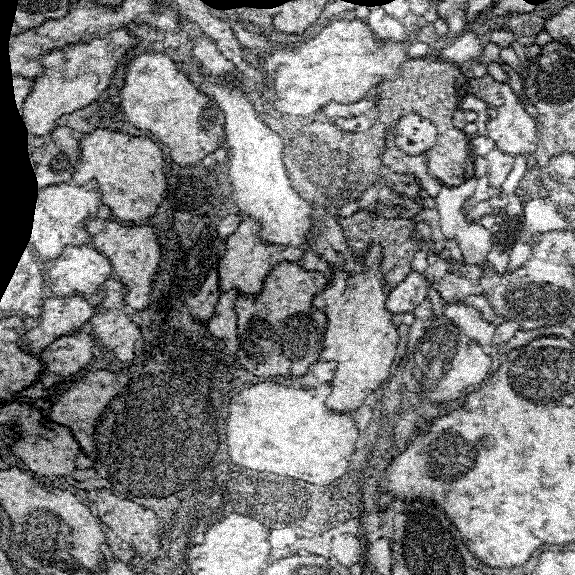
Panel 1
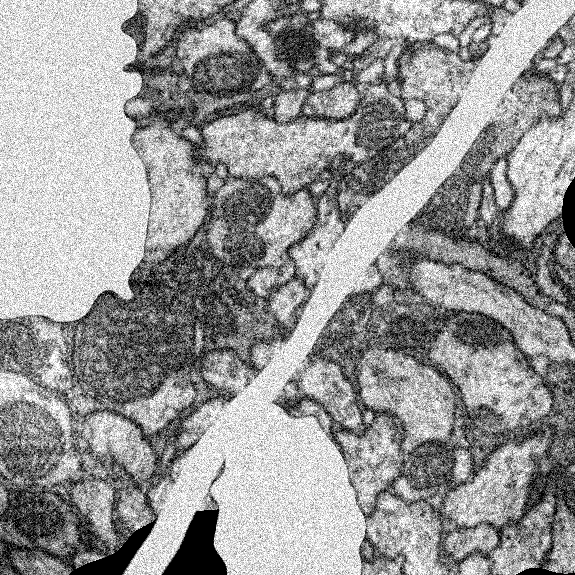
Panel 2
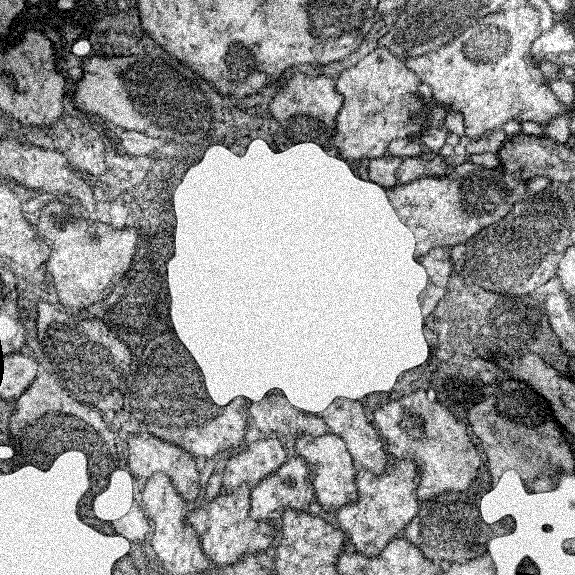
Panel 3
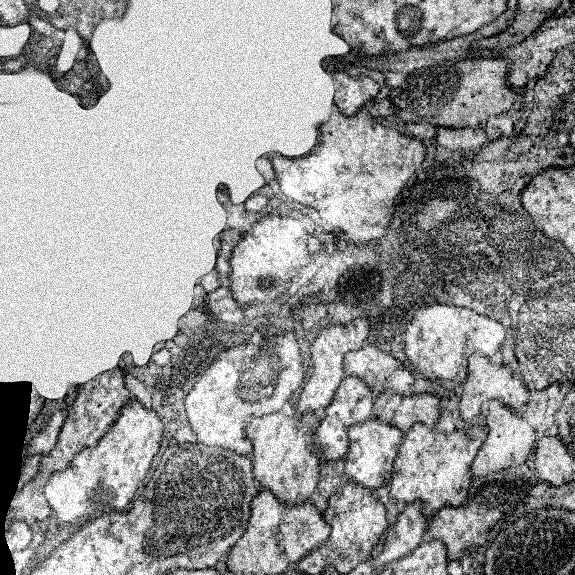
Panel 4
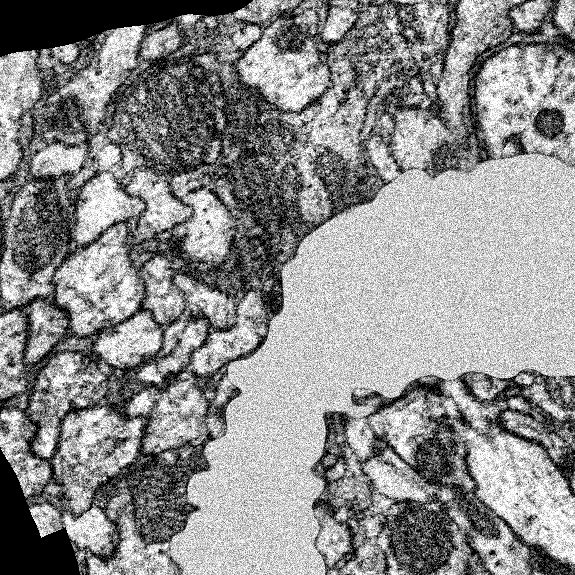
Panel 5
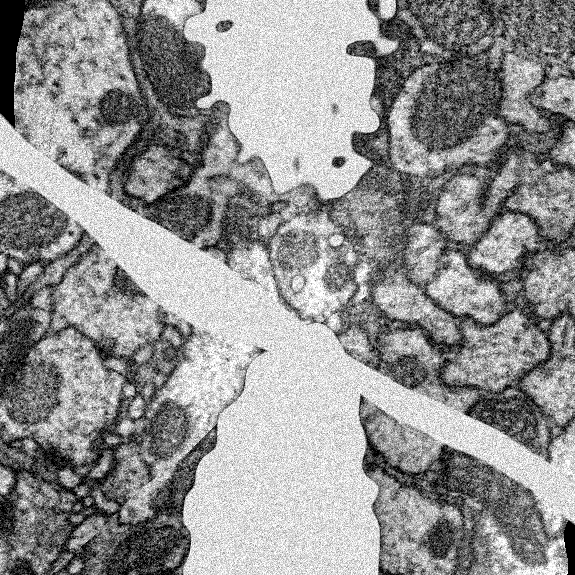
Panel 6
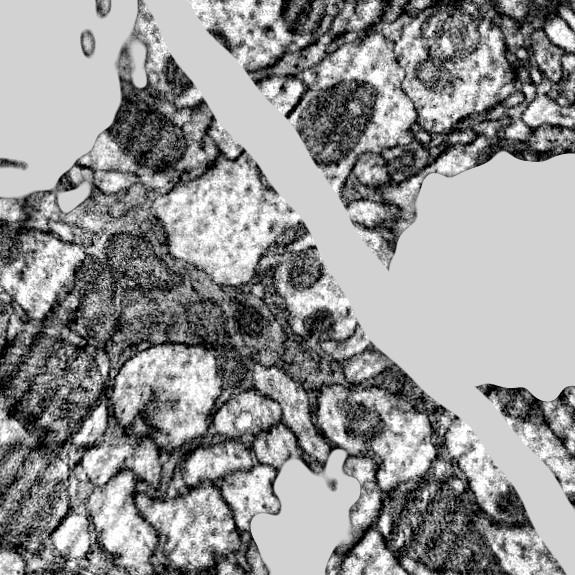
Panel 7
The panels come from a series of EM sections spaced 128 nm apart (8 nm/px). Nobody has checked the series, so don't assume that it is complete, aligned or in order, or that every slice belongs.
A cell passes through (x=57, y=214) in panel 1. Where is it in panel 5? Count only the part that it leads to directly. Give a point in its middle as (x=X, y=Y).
(x=176, y=413)

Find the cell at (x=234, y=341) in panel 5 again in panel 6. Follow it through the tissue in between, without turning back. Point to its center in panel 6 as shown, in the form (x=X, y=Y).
(x=393, y=296)

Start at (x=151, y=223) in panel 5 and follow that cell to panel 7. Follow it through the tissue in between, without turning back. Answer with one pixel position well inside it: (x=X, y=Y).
(x=119, y=451)

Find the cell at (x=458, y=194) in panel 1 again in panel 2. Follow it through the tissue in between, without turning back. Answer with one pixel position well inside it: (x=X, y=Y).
(x=333, y=37)

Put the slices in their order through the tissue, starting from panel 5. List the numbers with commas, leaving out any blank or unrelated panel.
5, 4, 7, 6, 3, 2, 1

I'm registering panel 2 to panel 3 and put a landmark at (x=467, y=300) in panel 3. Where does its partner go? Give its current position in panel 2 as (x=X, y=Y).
(x=419, y=237)

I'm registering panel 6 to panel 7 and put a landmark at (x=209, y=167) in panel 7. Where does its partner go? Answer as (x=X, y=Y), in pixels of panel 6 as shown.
(x=194, y=150)

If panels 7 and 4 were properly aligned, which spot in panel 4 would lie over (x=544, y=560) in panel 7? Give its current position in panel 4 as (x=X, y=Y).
(x=83, y=549)

